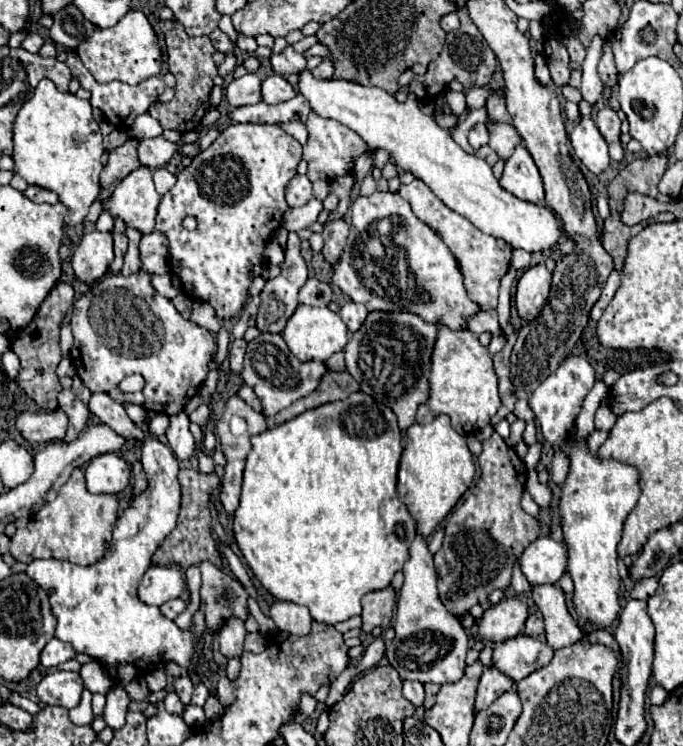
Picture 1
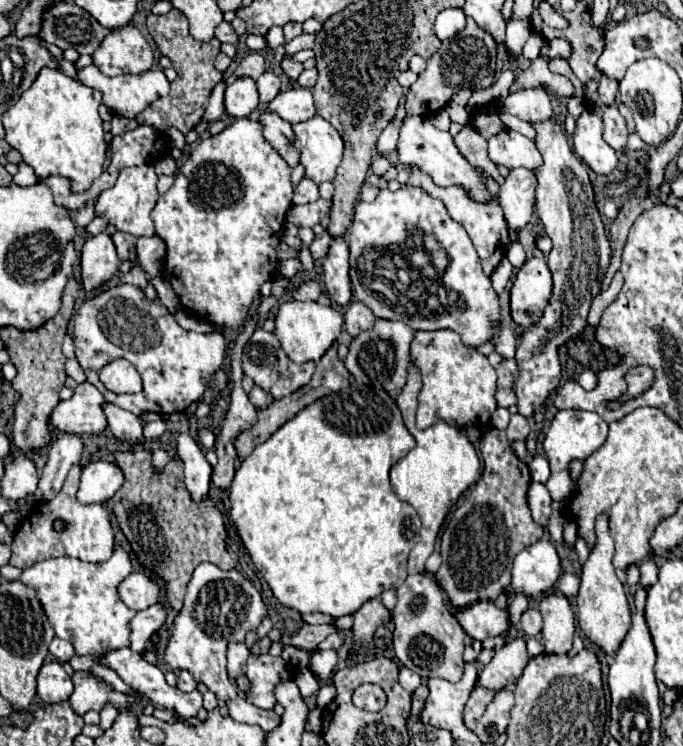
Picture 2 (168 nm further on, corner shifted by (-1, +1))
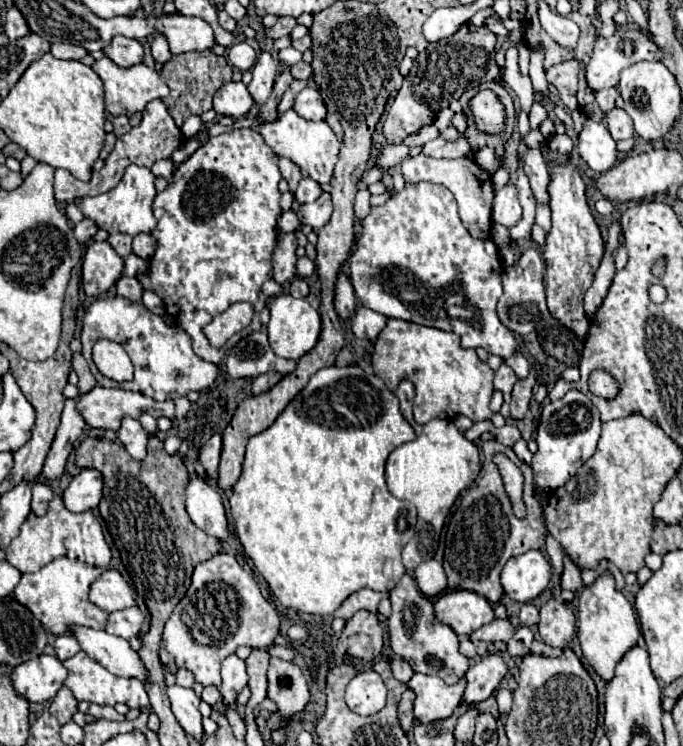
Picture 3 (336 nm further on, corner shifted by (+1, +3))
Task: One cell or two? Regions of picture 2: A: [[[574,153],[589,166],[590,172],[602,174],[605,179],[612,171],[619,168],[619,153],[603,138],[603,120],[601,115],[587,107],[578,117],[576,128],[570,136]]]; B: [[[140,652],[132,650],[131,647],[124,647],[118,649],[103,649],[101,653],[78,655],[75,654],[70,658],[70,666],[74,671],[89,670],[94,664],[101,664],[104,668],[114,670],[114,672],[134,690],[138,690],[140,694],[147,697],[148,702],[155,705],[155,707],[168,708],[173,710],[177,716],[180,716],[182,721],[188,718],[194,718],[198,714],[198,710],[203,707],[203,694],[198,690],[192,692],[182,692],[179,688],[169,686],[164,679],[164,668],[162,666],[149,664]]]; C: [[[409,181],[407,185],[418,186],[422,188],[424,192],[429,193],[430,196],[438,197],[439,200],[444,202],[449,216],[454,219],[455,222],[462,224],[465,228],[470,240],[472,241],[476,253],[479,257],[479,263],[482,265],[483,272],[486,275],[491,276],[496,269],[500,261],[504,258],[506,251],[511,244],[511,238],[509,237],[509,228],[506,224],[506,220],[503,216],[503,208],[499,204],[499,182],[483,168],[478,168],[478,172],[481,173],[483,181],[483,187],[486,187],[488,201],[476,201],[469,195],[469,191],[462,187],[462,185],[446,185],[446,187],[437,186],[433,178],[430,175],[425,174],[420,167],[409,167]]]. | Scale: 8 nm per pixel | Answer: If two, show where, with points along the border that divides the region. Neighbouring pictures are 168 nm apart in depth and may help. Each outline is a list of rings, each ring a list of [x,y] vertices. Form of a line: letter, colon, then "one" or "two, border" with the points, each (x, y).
A: one
B: one
C: one

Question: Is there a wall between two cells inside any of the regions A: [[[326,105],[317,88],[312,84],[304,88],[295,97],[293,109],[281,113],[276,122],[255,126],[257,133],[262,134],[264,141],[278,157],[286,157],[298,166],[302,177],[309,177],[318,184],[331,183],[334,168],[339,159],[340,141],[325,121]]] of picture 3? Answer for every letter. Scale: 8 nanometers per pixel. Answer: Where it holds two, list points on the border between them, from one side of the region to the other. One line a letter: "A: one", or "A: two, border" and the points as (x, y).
A: two, border (292, 109), (308, 120), (324, 120)

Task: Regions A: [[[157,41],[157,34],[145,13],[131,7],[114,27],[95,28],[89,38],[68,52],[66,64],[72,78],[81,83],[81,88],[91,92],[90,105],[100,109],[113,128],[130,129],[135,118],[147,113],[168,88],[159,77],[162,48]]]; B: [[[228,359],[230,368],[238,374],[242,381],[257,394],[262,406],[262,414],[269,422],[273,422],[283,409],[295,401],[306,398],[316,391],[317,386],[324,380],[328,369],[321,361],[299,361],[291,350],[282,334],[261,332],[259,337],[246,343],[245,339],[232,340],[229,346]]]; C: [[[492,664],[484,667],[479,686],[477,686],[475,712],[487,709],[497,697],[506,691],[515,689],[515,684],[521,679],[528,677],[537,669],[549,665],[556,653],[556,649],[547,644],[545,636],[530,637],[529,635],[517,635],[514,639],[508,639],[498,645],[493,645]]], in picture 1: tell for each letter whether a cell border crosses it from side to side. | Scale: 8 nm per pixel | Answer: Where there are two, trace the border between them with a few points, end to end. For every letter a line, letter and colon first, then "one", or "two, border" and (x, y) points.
A: two, border (74, 50), (98, 82), (104, 83), (115, 79), (136, 84), (149, 76), (158, 76)
B: two, border (248, 343), (245, 347), (243, 366), (239, 374)
C: two, border (491, 664), (494, 664), (504, 672), (514, 684)

